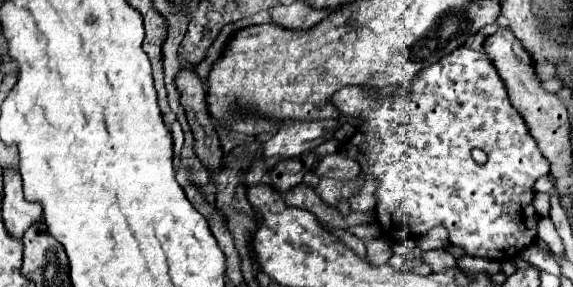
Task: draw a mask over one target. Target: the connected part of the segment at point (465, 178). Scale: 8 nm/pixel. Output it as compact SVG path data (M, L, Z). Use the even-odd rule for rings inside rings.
M456 48L452 54L424 68L416 76L414 88L410 88L410 92L392 92L392 100L376 100L372 95L378 94L377 91L374 87L347 86L336 92L332 98L334 106L342 114L360 116L364 120L356 128L356 152L348 152L348 146L342 148L344 154L358 160L362 172L356 180L348 182L320 178L316 192L326 204L336 206L340 198L348 200L362 186L364 176L376 176L380 180L376 194L376 214L384 212L392 216L396 222L404 224L412 236L422 236L432 226L444 224L450 232L450 244L462 246L468 256L488 258L496 262L508 262L516 258L526 246L538 240L538 222L542 220L542 216L532 204L534 182L550 172L550 164L538 152L524 120L512 108L508 90L484 52ZM472 148L484 150L488 154L488 162L476 164L470 154Z

